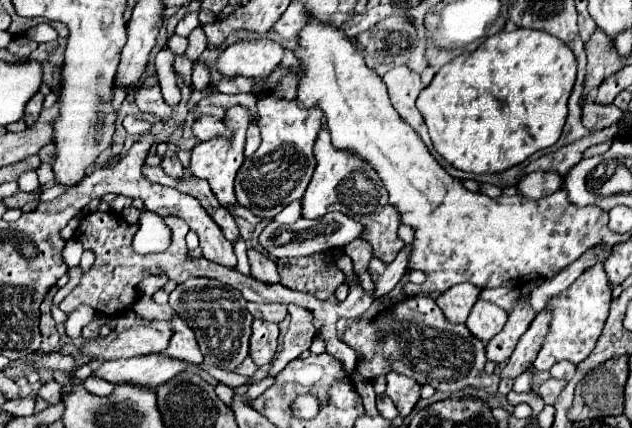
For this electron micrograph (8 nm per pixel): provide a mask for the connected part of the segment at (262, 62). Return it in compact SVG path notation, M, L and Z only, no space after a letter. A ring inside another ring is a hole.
M252 38L252 40L236 40L228 48L224 48L216 60L216 68L222 76L234 78L234 76L254 76L256 82L256 94L262 90L262 84L266 76L280 64L282 60L282 46L268 38Z

